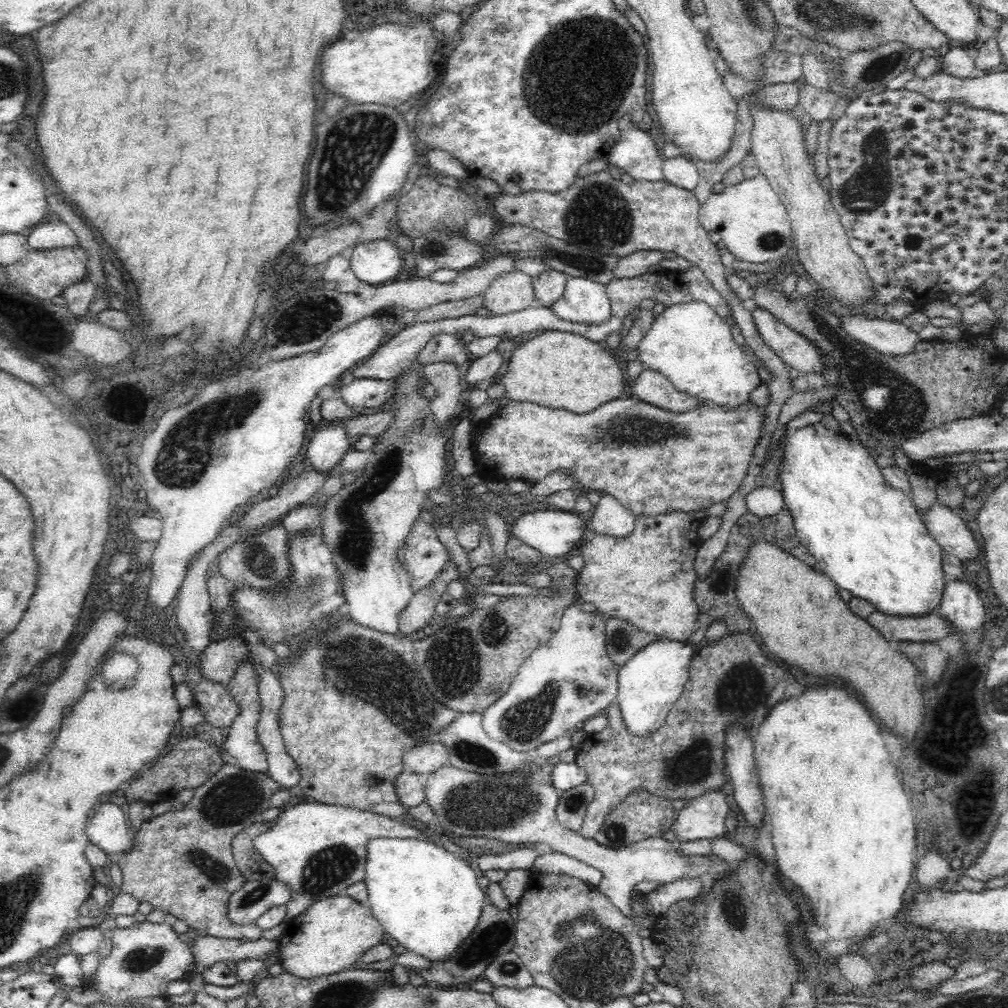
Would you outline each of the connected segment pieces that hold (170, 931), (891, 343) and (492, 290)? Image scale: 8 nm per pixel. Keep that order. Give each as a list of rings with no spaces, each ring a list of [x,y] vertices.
[[[146,920],[130,927],[117,927],[112,933],[112,947],[108,954],[100,958],[92,978],[85,979],[85,983],[90,983],[88,988],[101,997],[100,1003],[112,1007],[138,1007],[142,1000],[166,998],[169,983],[184,980],[184,976],[192,971],[192,951],[178,937],[170,921],[158,924]]]
[[[842,312],[840,321],[842,329],[854,340],[887,355],[907,355],[922,342],[918,332],[899,320],[867,315],[856,317]]]
[[[510,271],[494,278],[482,297],[482,307],[490,315],[502,316],[520,312],[534,301],[533,280],[524,271]]]

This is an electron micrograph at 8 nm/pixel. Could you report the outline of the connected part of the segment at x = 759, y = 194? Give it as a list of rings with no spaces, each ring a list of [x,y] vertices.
[[[762,173],[725,186],[722,192],[713,192],[705,203],[699,205],[698,218],[707,231],[719,234],[721,244],[744,262],[762,264],[780,259],[793,244],[787,208]]]

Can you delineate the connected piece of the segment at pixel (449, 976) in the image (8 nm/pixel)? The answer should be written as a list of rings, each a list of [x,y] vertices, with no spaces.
[[[486,903],[482,909],[476,928],[458,944],[458,949],[454,950],[449,957],[442,958],[442,961],[431,961],[428,970],[416,968],[404,968],[408,973],[414,973],[422,977],[427,985],[438,985],[443,988],[452,988],[458,984],[466,983],[468,980],[476,980],[484,973],[496,957],[504,952],[512,951],[515,942],[515,918],[509,911],[498,910],[490,903]]]

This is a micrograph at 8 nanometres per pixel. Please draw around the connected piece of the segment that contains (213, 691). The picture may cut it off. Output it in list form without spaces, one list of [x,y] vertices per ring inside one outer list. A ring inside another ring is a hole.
[[[203,679],[192,691],[192,704],[200,708],[204,722],[212,728],[229,727],[238,714],[238,706],[228,695],[228,689],[208,679]]]

